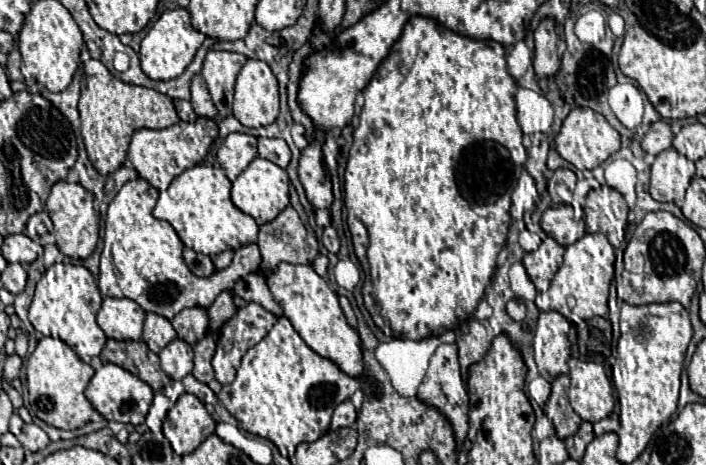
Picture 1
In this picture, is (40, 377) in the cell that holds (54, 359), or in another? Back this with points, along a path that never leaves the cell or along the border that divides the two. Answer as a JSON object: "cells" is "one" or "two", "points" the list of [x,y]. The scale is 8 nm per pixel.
{"cells":"one","points":[[53,373]]}

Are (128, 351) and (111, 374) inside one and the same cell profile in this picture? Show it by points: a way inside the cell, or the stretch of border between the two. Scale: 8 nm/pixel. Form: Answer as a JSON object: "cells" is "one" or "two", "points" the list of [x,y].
{"cells":"two","points":[[104,364],[114,363],[130,371],[139,379],[145,381],[147,385],[150,385],[154,392]]}

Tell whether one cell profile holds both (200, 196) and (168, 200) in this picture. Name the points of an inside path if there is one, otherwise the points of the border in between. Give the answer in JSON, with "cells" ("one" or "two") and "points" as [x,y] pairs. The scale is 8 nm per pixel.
{"cells":"one","points":[[196,206],[188,207]]}

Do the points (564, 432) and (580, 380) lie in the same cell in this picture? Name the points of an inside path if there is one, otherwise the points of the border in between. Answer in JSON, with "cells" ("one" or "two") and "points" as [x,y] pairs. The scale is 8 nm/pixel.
{"cells":"two","points":[[568,374],[571,378],[571,385],[567,391],[569,403],[573,411],[581,417],[582,422]]}

